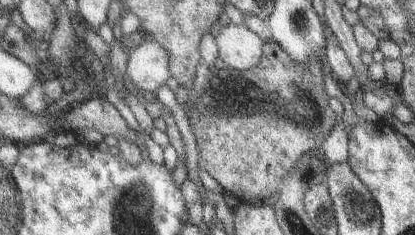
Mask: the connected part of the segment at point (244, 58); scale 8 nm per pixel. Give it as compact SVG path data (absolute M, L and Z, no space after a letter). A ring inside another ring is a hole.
M233 22L221 28L215 41L219 64L239 71L255 67L259 63L263 55L263 46L267 42L247 26Z

